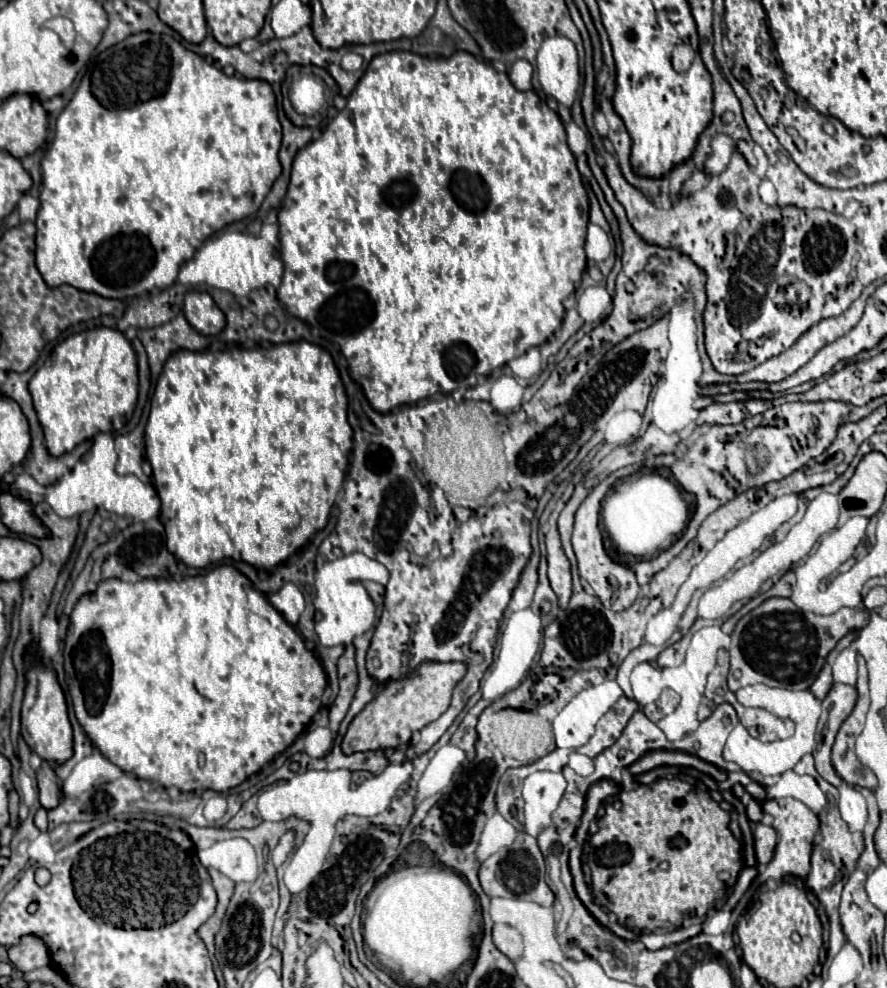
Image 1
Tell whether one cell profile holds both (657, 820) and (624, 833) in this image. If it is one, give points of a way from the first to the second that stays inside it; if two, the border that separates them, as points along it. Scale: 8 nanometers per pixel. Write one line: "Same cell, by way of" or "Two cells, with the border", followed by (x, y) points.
Same cell, by way of (650, 837)

